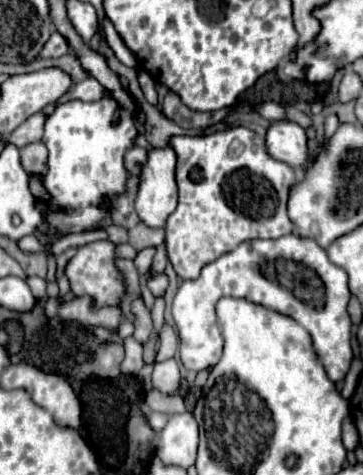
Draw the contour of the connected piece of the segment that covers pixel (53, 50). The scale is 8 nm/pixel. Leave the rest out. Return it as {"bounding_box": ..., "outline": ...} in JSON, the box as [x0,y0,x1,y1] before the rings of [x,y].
{"bounding_box":[39,33,71,57],"outline":[[[53,33],[51,39],[45,43],[43,51],[39,57],[61,57],[65,53],[71,53],[71,45],[65,41],[65,37],[61,33]]]}

